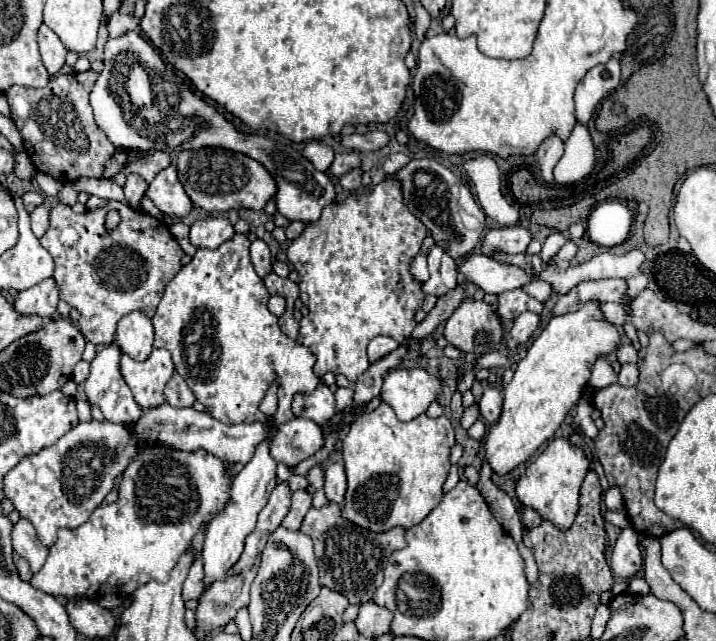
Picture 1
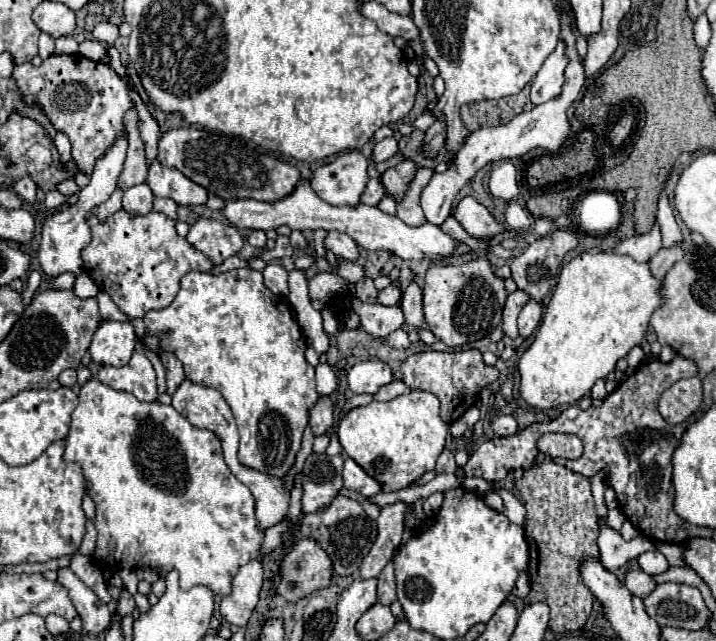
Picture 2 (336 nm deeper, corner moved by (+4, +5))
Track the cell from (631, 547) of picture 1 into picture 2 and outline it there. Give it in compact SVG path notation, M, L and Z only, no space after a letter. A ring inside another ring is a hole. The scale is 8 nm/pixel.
M659 551L641 553L641 555L637 557L637 563L639 563L639 567L641 567L645 573L649 573L649 575L663 573L663 571L667 571L667 567L669 567L667 559L665 559Z

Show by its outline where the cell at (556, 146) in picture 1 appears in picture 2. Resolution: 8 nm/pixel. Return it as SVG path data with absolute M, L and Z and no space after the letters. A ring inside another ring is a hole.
M559 41L555 53L547 57L547 61L543 63L543 67L539 69L539 73L535 75L531 83L531 103L533 105L541 105L561 95L565 65L567 65L567 57L565 57L563 43Z

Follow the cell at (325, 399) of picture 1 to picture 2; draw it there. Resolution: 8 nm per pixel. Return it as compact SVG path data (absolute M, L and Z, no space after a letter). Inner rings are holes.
M319 397L319 401L309 409L309 425L313 435L323 435L333 425L333 401L329 397Z

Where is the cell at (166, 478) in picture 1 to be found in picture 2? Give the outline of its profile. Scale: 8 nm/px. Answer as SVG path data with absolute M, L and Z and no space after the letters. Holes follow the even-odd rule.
M97 377L89 379L81 391L79 391L79 405L75 407L73 415L71 415L71 429L67 433L67 447L65 447L65 461L79 461L83 465L83 473L85 473L85 481L87 481L87 493L89 497L95 501L95 529L97 529L97 543L95 543L95 551L93 551L93 559L99 567L103 569L155 569L159 571L159 575L167 575L169 571L177 569L181 575L181 587L183 589L191 589L195 585L205 585L209 587L215 595L229 595L231 593L231 579L235 577L235 573L239 571L241 565L245 565L247 561L259 557L259 547L263 541L263 531L257 529L257 521L255 521L255 501L251 491L239 483L235 479L235 475L229 471L229 467L223 461L223 451L221 451L221 443L215 437L215 433L207 431L207 429L195 429L191 427L191 423L181 417L181 413L177 413L171 405L163 405L159 401L153 403L143 403L139 401L135 395L125 393L125 391L115 391L109 385L101 383Z

